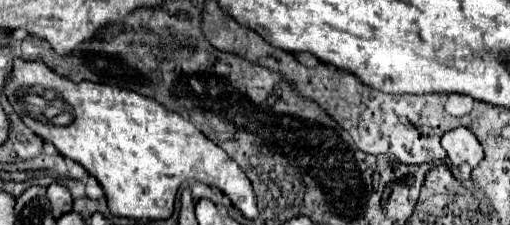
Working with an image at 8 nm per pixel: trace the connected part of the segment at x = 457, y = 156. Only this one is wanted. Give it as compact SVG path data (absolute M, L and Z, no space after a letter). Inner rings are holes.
M456 127L456 129L448 131L442 137L442 147L446 149L450 161L456 167L460 167L464 163L468 163L470 167L476 167L484 159L482 145L478 143L476 135L466 127Z

